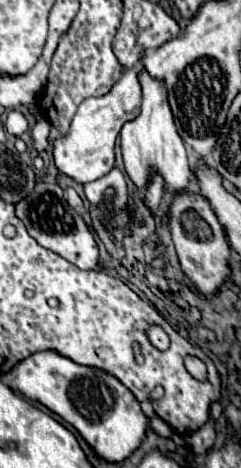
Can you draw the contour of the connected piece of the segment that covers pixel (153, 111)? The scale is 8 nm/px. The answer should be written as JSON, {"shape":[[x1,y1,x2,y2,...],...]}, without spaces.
{"shape":[[145,69,137,75,139,85,141,85,141,111,135,119,127,121,119,133,119,143,123,151,123,161,125,161,125,173,129,179,143,189,147,185,147,175,149,167,155,167,163,179,165,179,165,189,167,191,183,191,189,183,189,177,193,175,187,163,187,151,185,143,177,133,175,119,167,101,167,85,161,79,151,77]]}

